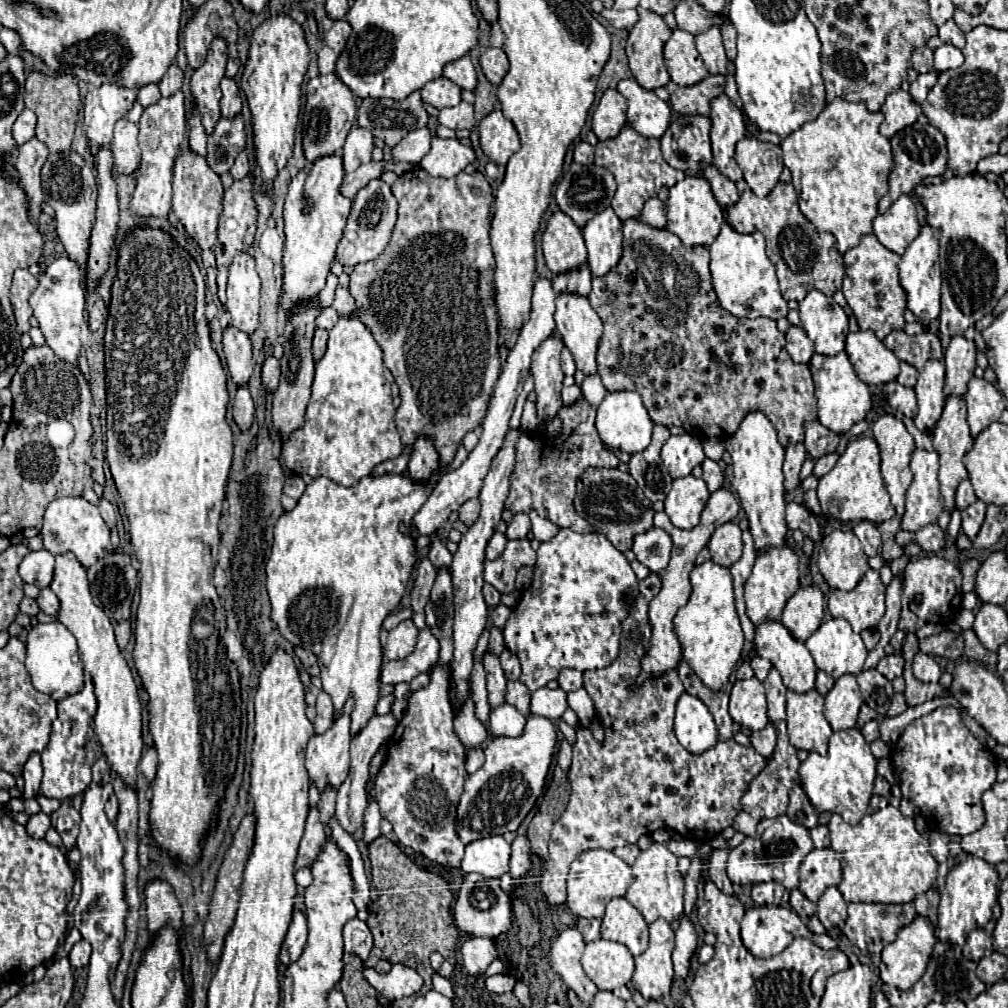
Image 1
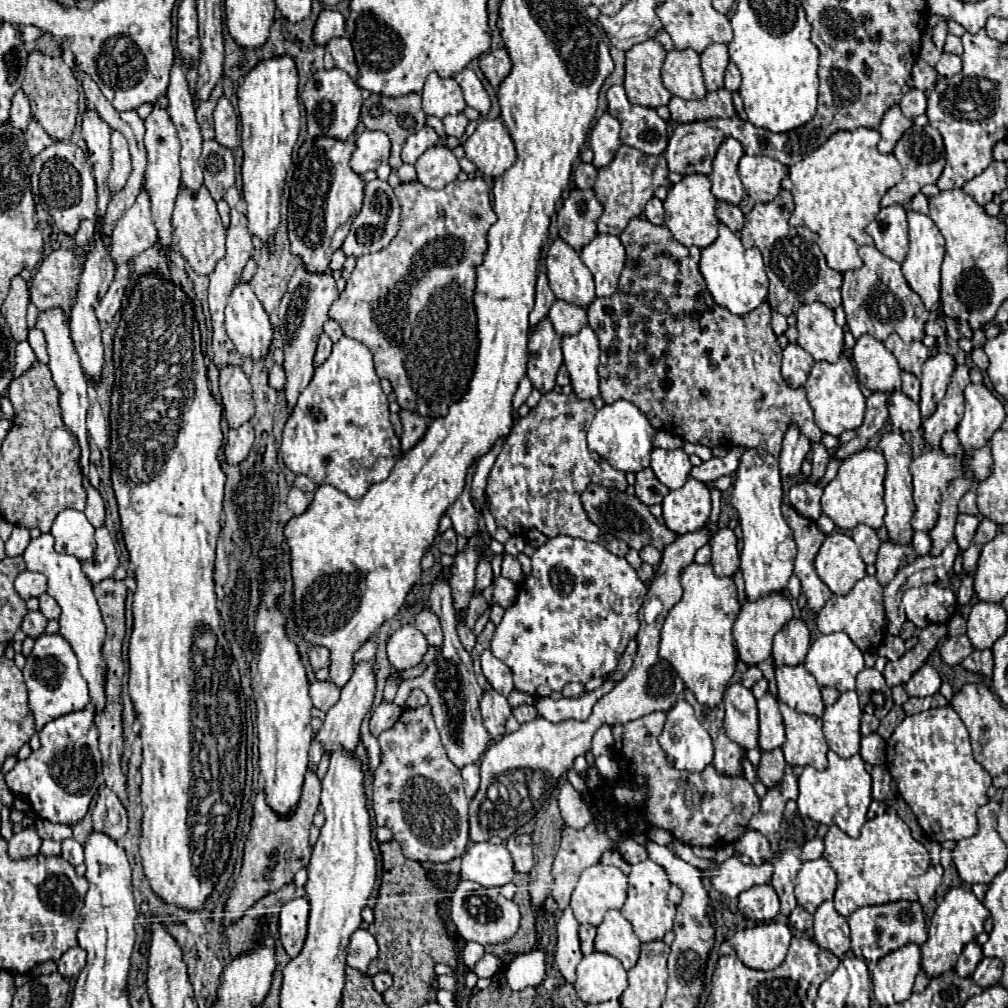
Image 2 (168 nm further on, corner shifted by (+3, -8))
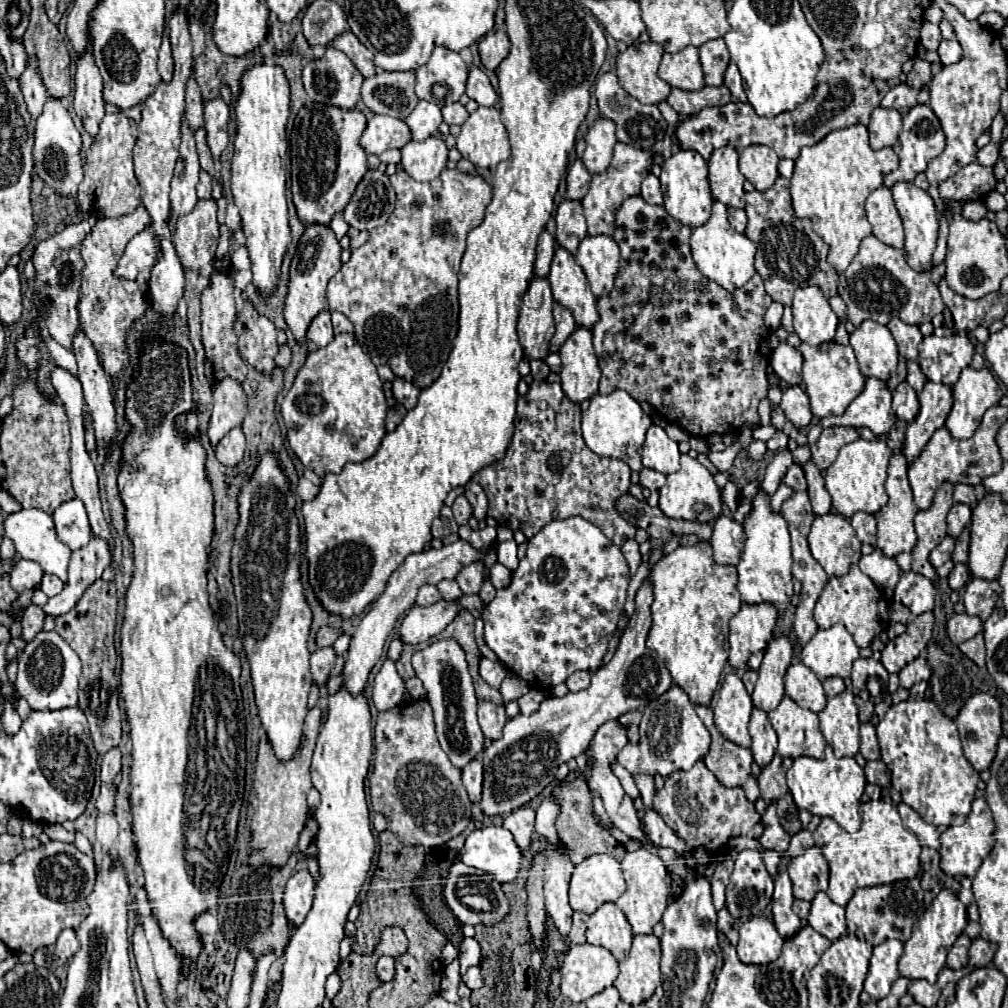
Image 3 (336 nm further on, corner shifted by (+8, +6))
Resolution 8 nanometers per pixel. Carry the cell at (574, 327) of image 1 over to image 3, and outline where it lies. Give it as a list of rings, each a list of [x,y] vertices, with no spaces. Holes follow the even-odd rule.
[[[578,327],[562,345],[562,371],[560,383],[566,397],[574,403],[582,403],[598,393],[600,367],[592,349],[592,333]]]

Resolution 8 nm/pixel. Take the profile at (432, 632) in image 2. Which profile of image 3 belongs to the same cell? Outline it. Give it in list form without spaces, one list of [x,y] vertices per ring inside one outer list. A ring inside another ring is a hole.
[[[424,585],[424,587],[420,587],[420,591],[418,591],[416,603],[422,605],[422,607],[426,607],[426,605],[436,603],[438,599],[440,599],[440,591],[436,589],[436,585]]]

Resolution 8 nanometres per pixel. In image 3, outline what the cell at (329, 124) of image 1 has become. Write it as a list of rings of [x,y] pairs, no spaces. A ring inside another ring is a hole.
[[[328,45],[326,55],[322,59],[314,59],[304,67],[302,81],[304,81],[306,93],[312,101],[336,105],[336,107],[342,107],[342,109],[354,109],[358,99],[360,99],[360,87],[362,87],[364,77],[354,67],[354,63],[350,61],[350,57],[346,53],[342,53],[340,49]]]

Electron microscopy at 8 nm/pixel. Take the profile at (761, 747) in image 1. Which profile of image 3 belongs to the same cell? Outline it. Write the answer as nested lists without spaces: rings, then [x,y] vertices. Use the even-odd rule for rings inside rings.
[[[776,753],[772,763],[766,765],[758,777],[758,785],[762,791],[762,799],[766,805],[770,805],[770,801],[778,801],[782,795],[788,793],[786,787],[786,769],[782,767],[782,757]]]

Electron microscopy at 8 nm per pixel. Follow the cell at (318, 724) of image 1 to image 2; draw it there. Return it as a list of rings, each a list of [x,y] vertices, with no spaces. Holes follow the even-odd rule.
[[[315,681],[309,689],[313,707],[319,711],[329,711],[339,701],[339,689],[329,681]]]

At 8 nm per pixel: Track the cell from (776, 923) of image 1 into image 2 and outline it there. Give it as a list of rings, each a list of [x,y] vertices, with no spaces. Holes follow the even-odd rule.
[[[771,921],[735,931],[727,943],[747,967],[769,971],[783,963],[791,937],[789,925]]]

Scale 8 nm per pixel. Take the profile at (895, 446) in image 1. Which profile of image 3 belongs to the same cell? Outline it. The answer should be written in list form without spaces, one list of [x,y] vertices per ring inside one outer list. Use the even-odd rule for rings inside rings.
[[[902,453],[892,455],[888,465],[888,481],[886,481],[888,503],[878,511],[878,541],[876,549],[880,549],[886,557],[896,557],[900,553],[910,553],[916,545],[916,531],[914,531],[914,515],[918,513],[912,501],[912,489],[906,477],[906,459]]]

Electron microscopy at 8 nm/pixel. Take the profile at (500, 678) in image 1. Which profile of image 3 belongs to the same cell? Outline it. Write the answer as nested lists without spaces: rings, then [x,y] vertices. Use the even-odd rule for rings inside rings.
[[[490,701],[478,703],[478,721],[482,727],[482,733],[488,741],[496,741],[502,737],[502,727],[506,723],[506,713],[502,705],[494,705]]]

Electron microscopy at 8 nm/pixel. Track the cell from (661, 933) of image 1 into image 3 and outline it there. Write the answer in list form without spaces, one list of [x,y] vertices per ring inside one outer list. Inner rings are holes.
[[[636,935],[628,957],[620,963],[620,975],[614,981],[614,987],[620,991],[622,1001],[628,1005],[640,1005],[654,995],[654,989],[662,983],[660,973],[660,941],[654,935]]]

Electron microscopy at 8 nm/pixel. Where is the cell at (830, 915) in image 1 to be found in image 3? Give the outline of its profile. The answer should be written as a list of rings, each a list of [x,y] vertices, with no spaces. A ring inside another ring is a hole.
[[[818,893],[812,901],[812,909],[810,909],[810,915],[808,915],[808,925],[814,927],[824,937],[828,937],[830,941],[834,941],[842,933],[846,933],[844,907],[836,905],[826,893]]]

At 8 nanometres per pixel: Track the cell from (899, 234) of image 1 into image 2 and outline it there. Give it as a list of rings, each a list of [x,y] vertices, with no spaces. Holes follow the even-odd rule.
[[[903,205],[881,209],[877,217],[865,227],[865,231],[873,237],[875,247],[883,255],[891,257],[893,261],[903,263],[907,255],[907,241],[909,241],[907,211]]]

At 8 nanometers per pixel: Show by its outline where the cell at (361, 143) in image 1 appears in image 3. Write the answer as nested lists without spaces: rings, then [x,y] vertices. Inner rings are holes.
[[[374,115],[360,139],[366,153],[380,155],[386,149],[402,149],[410,141],[410,129],[402,119],[390,115]]]

